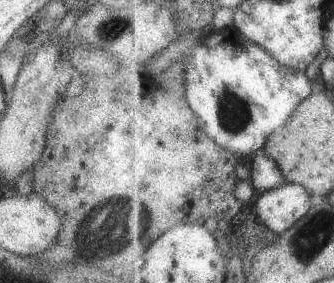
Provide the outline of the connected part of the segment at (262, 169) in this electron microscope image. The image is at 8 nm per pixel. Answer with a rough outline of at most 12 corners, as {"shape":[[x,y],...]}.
{"shape":[[265,150],[252,157],[251,180],[262,193],[281,188],[286,176]]}

